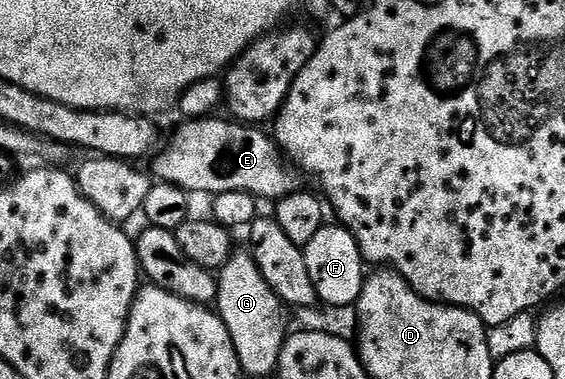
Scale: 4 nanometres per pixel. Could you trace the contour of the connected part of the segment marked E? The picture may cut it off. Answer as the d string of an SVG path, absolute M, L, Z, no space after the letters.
M203 118L182 122L171 134L170 141L167 144L165 141L153 157L153 179L183 188L187 194L207 192L207 197L210 198L225 192L246 192L263 201L277 202L282 197L299 191L300 173L278 151L273 135L266 133L265 136L261 132L263 129L258 126L235 122L230 118L218 119Z

